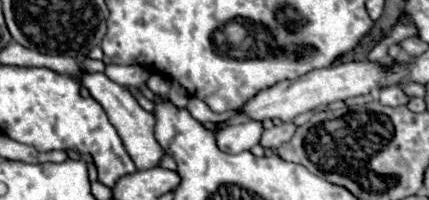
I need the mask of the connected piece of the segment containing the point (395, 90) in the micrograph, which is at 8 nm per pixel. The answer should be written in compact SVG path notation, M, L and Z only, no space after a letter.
M394 83L394 85L382 87L378 91L380 91L380 103L384 103L384 105L398 107L398 105L408 105L408 101L410 101L410 97L404 93L402 83Z

